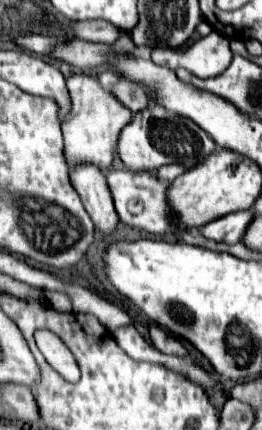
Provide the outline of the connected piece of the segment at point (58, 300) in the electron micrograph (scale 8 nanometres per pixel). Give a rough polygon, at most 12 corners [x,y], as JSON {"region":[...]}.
{"region":[[47,292],[53,310],[69,312],[71,302],[65,294]]}

